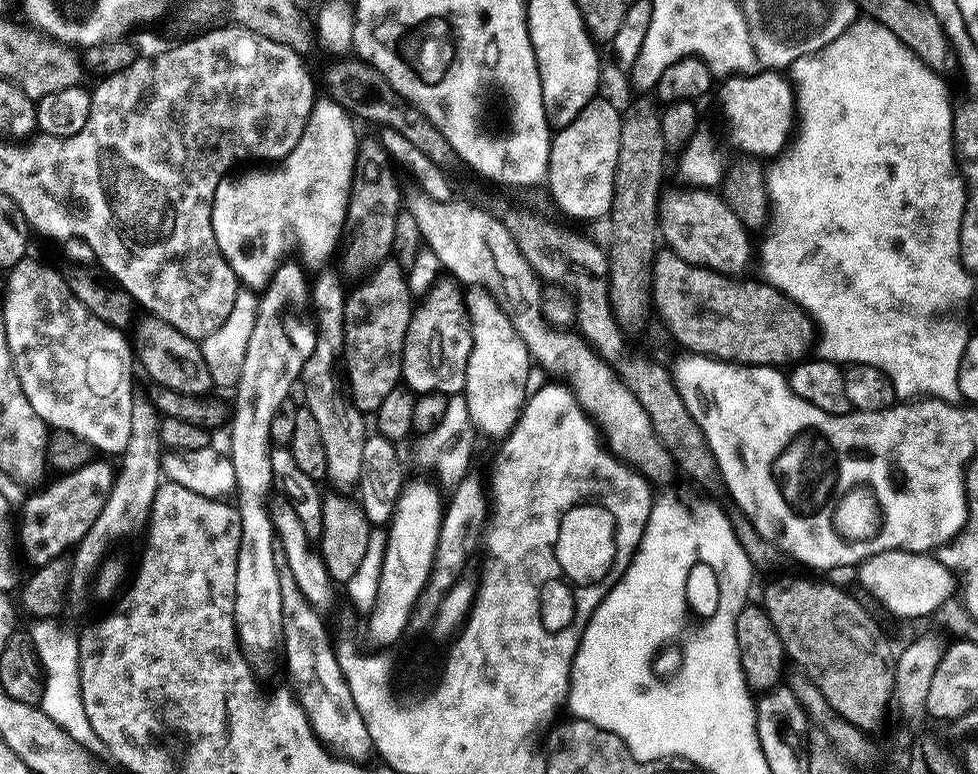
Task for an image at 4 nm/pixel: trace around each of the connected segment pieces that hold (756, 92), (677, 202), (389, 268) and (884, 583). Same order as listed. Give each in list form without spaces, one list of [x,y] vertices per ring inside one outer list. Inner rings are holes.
[[[765,70],[743,77],[744,96],[728,108],[728,120],[732,123],[732,140],[745,152],[745,157],[776,156],[790,144],[788,135],[793,135],[794,121],[798,116],[798,96],[794,84],[787,75],[776,70]],[[785,76],[785,77],[784,77]],[[793,119],[793,124],[792,124]]]
[[[688,190],[692,192],[678,192],[674,196],[665,195],[659,205],[659,231],[662,240],[668,243],[667,247],[681,256],[686,262],[721,272],[724,276],[739,277],[740,271],[748,264],[748,259],[753,259],[754,244],[748,241],[749,229],[736,217],[734,210],[729,206],[723,195],[712,190]]]
[[[381,259],[367,276],[365,284],[358,285],[346,296],[348,321],[344,325],[342,368],[344,364],[344,372],[348,375],[347,395],[354,408],[363,414],[374,414],[390,390],[401,383],[402,365],[398,358],[406,358],[414,297],[408,288],[405,269],[395,259]]]
[[[904,549],[894,551],[880,551],[878,554],[868,556],[857,567],[858,580],[861,586],[870,594],[874,594],[877,600],[892,613],[902,618],[918,618],[920,616],[931,617],[944,601],[951,599],[955,577],[951,571],[939,562],[931,553],[908,552]]]

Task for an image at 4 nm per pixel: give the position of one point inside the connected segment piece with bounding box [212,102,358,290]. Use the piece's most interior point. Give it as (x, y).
(309, 190)

